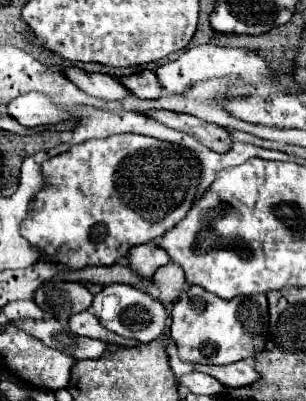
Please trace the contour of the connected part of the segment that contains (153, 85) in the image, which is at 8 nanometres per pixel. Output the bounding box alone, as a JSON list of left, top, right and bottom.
[120,72,162,100]

